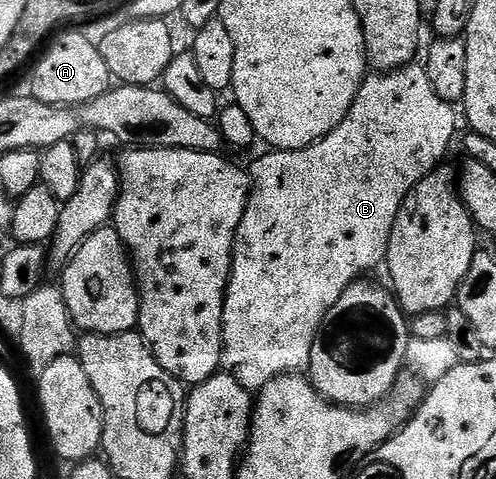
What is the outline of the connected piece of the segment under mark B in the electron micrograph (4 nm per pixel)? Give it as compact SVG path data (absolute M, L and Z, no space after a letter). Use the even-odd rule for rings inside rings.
M422 64L402 65L400 69L379 71L368 76L357 91L353 107L349 107L345 119L341 119L341 123L337 123L337 127L333 127L333 131L329 131L329 135L325 135L317 143L304 149L267 151L264 157L257 158L249 165L251 194L245 215L237 227L231 256L231 278L227 284L227 297L223 301L223 365L226 372L232 373L246 389L264 389L273 379L283 377L286 373L299 373L310 366L315 336L333 303L337 303L337 299L345 295L349 286L367 275L370 269L375 269L378 265L380 268L386 262L389 235L393 235L393 223L397 219L397 211L401 211L401 203L405 203L409 191L417 182L425 179L425 175L432 173L437 166L444 164L446 157L443 156L450 151L451 140L455 137L455 113L457 117L456 106L441 99L437 91L433 91L433 83L429 83L429 75Z

